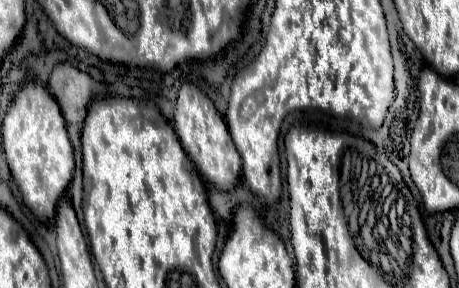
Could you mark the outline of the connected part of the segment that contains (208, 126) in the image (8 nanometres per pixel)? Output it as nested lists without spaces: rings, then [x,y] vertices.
[[[184,84],[178,92],[176,102],[176,134],[182,142],[182,148],[190,156],[190,160],[196,164],[198,172],[218,190],[230,190],[240,178],[242,172],[242,160],[238,156],[238,150],[234,148],[234,142],[226,130],[226,124],[210,98],[194,84]]]

